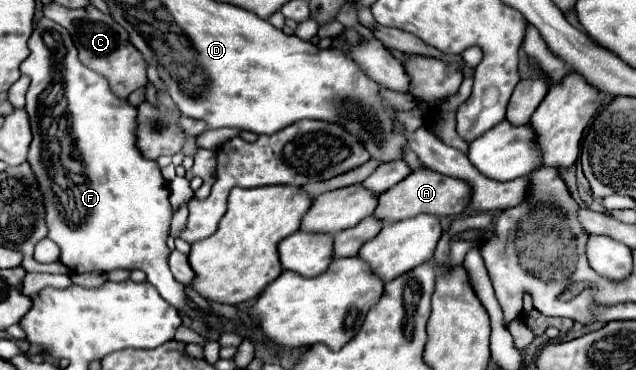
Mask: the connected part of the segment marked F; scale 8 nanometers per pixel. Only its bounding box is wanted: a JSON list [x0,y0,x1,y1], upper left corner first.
[20,18,198,320]

